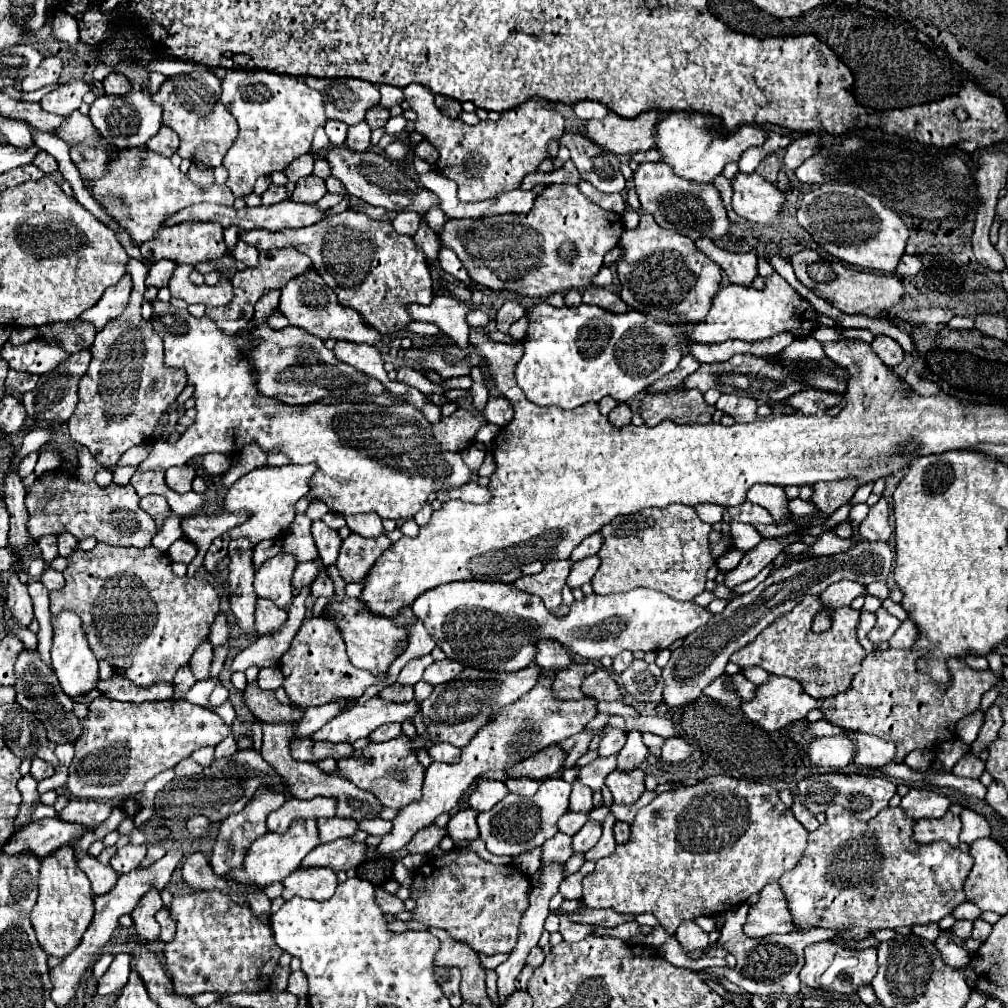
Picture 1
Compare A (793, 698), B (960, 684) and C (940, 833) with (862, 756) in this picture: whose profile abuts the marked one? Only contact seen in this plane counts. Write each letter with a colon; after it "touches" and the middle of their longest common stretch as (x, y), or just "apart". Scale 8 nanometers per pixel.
A: apart
B: touches (881, 738)
C: apart

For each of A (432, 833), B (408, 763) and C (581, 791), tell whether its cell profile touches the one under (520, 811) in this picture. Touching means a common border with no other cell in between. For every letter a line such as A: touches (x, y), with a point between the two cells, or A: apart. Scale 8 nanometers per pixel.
A: apart
B: apart
C: touches (569, 796)

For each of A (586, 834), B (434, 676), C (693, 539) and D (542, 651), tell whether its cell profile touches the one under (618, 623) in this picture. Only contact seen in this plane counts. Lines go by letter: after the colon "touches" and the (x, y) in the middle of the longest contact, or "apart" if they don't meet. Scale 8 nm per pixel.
A: apart
B: touches (457, 660)
C: touches (647, 588)
D: touches (555, 640)

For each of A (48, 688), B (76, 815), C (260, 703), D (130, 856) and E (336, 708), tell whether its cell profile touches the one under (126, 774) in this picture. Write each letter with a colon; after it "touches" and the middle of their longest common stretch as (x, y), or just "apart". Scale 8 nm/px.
A: touches (81, 731)
B: touches (91, 799)
C: apart
D: apart
E: apart

